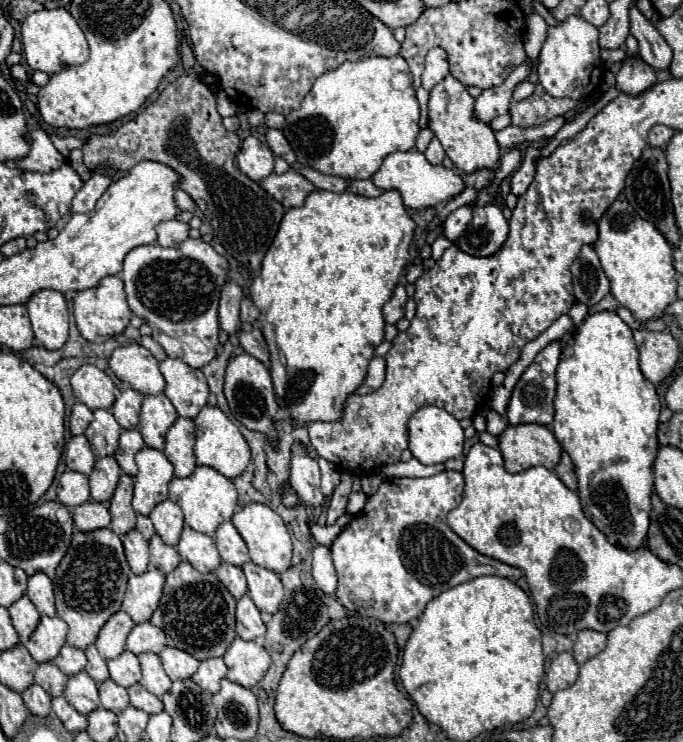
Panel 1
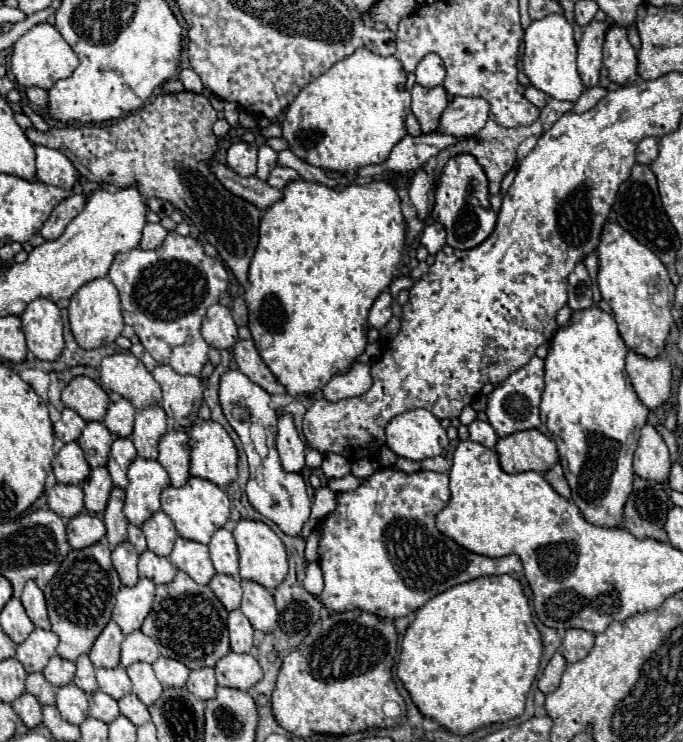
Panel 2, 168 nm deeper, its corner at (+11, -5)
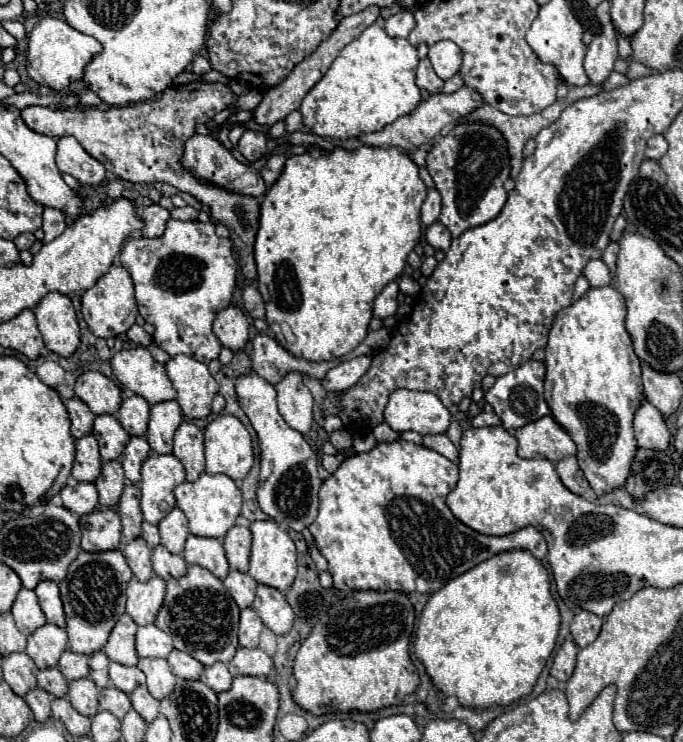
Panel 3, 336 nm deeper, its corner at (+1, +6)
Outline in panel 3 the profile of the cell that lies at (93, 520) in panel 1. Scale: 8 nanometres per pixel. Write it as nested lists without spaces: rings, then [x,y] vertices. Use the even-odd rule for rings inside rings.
[[[105,509],[105,511],[95,511],[89,515],[79,517],[79,525],[81,525],[81,549],[87,553],[101,553],[101,551],[111,551],[111,549],[119,549],[121,547],[121,519],[117,515],[117,511],[113,509]]]

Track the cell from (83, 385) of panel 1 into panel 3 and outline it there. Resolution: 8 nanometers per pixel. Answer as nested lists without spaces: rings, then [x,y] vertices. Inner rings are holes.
[[[87,371],[83,373],[77,383],[75,383],[75,395],[87,403],[87,407],[95,413],[95,415],[113,415],[119,411],[119,405],[121,405],[121,389],[111,381],[107,379],[103,373],[99,371]]]

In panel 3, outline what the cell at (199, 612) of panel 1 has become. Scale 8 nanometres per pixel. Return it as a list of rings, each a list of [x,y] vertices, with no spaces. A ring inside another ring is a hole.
[[[191,565],[185,577],[167,581],[167,595],[155,625],[173,639],[175,649],[189,653],[205,667],[217,661],[223,663],[231,661],[231,657],[239,647],[237,641],[239,607],[227,593],[225,585],[211,571],[199,565]]]

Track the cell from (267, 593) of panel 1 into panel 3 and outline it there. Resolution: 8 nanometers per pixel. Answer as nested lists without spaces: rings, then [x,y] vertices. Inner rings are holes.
[[[259,585],[253,609],[261,617],[265,627],[269,627],[275,635],[285,635],[291,631],[295,615],[281,591],[267,585]]]

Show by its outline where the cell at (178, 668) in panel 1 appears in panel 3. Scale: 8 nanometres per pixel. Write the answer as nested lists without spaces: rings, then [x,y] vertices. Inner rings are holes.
[[[173,649],[167,661],[169,661],[171,671],[173,671],[177,677],[181,677],[181,679],[199,679],[199,677],[201,677],[203,665],[201,665],[197,659],[193,659],[191,655],[183,653],[183,651]]]

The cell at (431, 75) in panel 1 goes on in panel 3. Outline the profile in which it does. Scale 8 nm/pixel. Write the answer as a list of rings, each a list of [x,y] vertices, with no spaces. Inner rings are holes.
[[[437,41],[429,47],[429,59],[435,73],[445,81],[453,77],[461,67],[461,49],[453,41]]]

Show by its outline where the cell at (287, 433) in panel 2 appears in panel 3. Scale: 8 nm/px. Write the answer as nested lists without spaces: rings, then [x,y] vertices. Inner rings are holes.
[[[287,373],[275,385],[275,391],[279,413],[283,415],[283,419],[299,433],[307,433],[313,421],[313,395],[303,385],[303,373]]]

